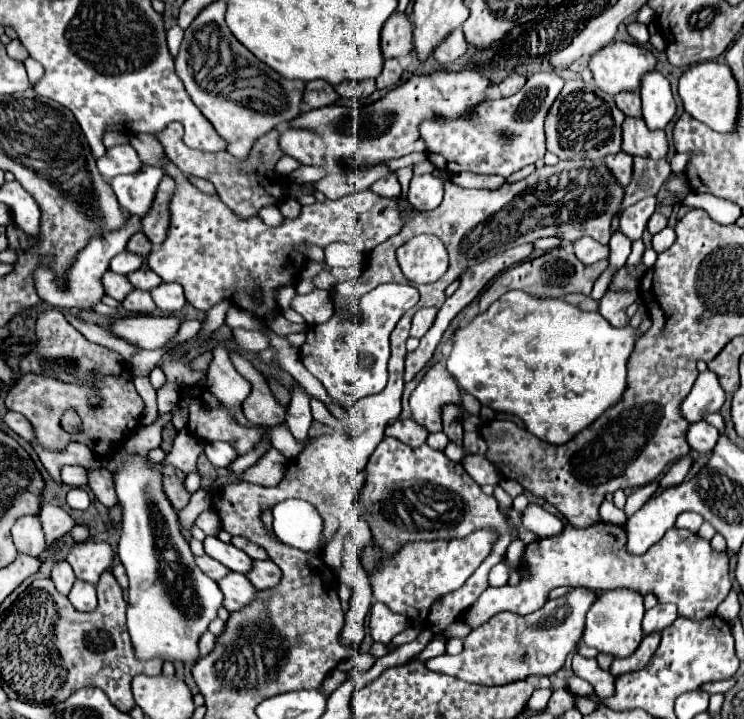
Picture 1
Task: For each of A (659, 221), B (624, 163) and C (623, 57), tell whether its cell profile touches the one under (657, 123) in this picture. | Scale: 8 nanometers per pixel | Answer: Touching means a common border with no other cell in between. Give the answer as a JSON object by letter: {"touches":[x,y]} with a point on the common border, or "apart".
{"A":"apart","B":"apart","C":{"touches":[643,76]}}

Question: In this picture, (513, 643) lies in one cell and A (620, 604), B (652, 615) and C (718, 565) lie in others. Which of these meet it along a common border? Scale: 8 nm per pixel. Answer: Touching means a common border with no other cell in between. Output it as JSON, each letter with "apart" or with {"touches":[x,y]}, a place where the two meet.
{"A":{"touches":[585,616]},"B":"apart","C":{"touches":[536,609]}}

